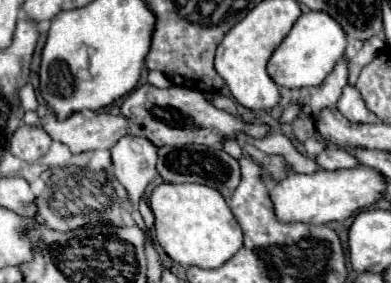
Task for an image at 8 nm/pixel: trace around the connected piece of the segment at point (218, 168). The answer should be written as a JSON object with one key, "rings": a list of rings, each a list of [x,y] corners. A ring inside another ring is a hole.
{"rings":[[[186,145],[186,147],[160,147],[158,157],[158,173],[168,183],[202,183],[216,191],[220,191],[226,199],[238,187],[242,175],[240,165],[234,157],[218,147],[202,147],[202,145]]]}

